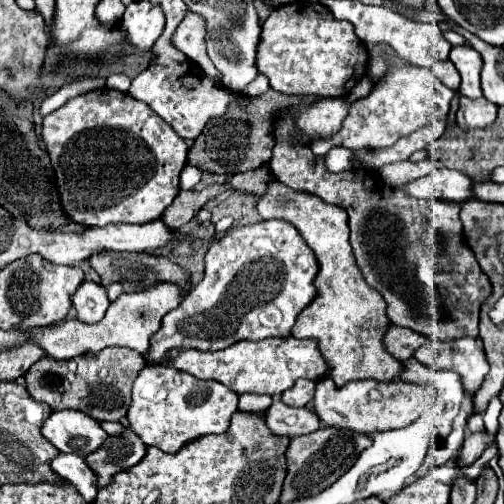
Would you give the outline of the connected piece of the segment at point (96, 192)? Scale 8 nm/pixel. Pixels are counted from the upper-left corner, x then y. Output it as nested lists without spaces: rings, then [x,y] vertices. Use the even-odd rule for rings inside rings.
[[[99,88],[81,94],[45,116],[41,134],[53,162],[61,202],[67,216],[79,224],[145,224],[161,218],[179,194],[179,174],[189,150],[185,140],[147,104],[125,92]]]

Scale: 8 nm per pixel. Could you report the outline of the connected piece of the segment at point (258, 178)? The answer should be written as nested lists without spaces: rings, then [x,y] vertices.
[[[257,168],[251,172],[243,172],[243,174],[235,174],[227,186],[233,186],[235,190],[241,190],[245,194],[253,194],[253,196],[261,196],[265,192],[265,182],[269,182],[273,178],[269,168]]]

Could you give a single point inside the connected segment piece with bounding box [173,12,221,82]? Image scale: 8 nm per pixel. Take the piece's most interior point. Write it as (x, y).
(190, 38)

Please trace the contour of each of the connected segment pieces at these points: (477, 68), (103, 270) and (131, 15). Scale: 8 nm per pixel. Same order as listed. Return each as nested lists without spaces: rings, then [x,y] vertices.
[[[465,44],[465,46],[451,48],[449,60],[455,64],[455,68],[461,74],[459,94],[471,99],[483,98],[481,84],[479,84],[479,74],[481,74],[481,66],[483,66],[481,54],[475,48]]]
[[[97,252],[89,256],[89,264],[93,270],[101,276],[101,284],[109,286],[111,282],[121,282],[125,292],[131,290],[141,290],[141,286],[151,286],[153,282],[189,282],[189,274],[183,272],[179,264],[173,264],[171,260],[147,252],[137,252],[137,254],[127,254],[127,252]]]
[[[131,2],[119,20],[117,28],[125,34],[125,42],[137,50],[151,50],[161,36],[165,16],[161,10],[149,6],[149,2]]]

